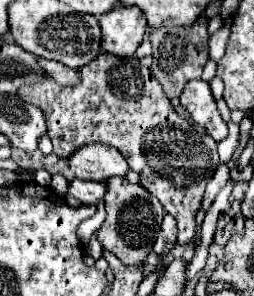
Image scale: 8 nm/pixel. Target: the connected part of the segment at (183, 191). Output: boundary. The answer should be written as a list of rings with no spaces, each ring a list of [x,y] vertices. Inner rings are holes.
[[[105,52],[97,54],[87,66],[81,70],[83,82],[75,88],[63,88],[59,86],[51,76],[45,78],[45,82],[35,86],[21,88],[19,96],[25,102],[37,104],[45,112],[45,118],[49,120],[49,136],[53,142],[53,154],[59,158],[69,158],[75,148],[81,148],[83,144],[103,142],[115,146],[127,160],[129,168],[139,174],[141,186],[149,190],[149,194],[157,196],[171,216],[175,216],[179,226],[179,242],[187,244],[195,236],[195,214],[201,208],[203,192],[209,182],[209,176],[213,176],[213,168],[219,164],[217,156],[217,142],[211,136],[199,134],[193,124],[189,124],[185,118],[181,118],[169,98],[165,98],[159,82],[153,78],[151,70],[147,66],[141,66],[137,58],[117,58],[109,56]]]

